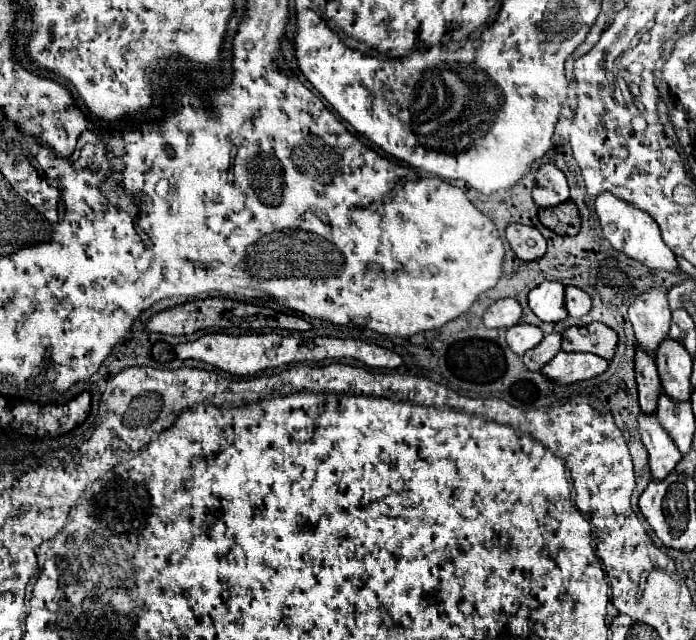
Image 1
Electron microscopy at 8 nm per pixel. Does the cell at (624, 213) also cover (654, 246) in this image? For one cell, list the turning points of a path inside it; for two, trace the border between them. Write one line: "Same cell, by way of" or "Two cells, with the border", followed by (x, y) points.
Same cell, by way of (636, 226)

